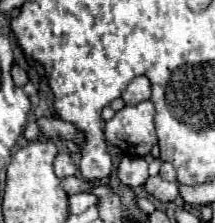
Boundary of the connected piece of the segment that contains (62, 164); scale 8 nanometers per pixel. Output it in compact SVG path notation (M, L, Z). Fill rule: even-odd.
M59 153L59 155L55 157L55 161L53 161L53 169L55 169L55 175L63 179L63 177L69 177L69 175L75 175L75 171L77 171L77 165L73 163L71 155Z

